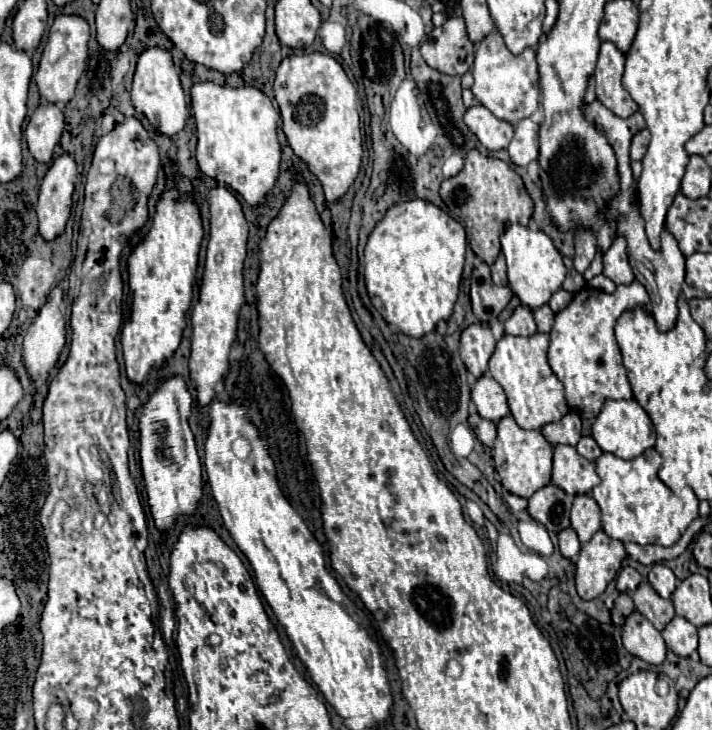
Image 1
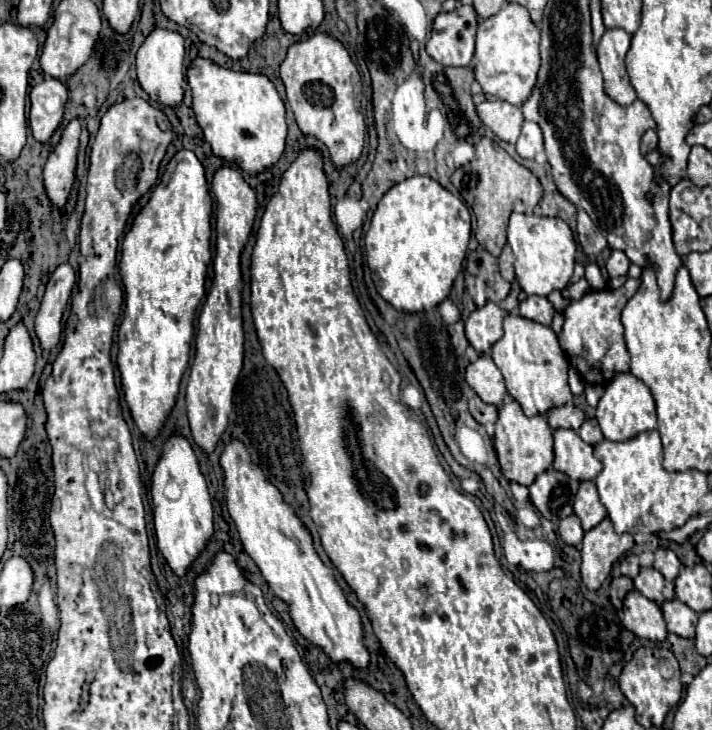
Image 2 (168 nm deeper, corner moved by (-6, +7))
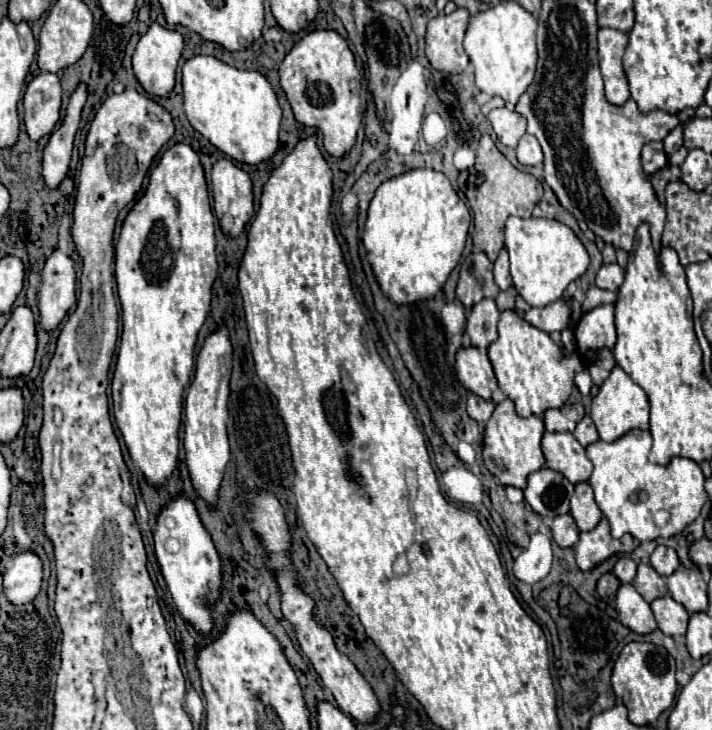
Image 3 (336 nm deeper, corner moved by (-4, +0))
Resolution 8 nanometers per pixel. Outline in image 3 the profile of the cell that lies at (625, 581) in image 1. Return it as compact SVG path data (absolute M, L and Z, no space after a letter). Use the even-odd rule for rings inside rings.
M620 557L614 565L614 575L620 579L620 583L632 583L636 575L636 563L630 557Z

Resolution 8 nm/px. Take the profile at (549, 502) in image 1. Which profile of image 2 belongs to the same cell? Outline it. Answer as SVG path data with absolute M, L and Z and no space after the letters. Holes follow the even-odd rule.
M548 468L530 486L530 502L546 520L558 524L564 516L570 516L574 512L572 504L576 492L578 482L570 480L564 472Z

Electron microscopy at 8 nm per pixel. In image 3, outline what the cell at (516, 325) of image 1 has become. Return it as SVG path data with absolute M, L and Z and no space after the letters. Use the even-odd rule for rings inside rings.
M572 283L558 301L546 305L544 309L530 309L530 311L524 315L524 319L526 319L530 325L534 325L534 327L538 327L538 329L542 329L542 331L546 331L546 333L564 331L564 329L570 325L572 293L574 293L574 291L576 291L576 285Z

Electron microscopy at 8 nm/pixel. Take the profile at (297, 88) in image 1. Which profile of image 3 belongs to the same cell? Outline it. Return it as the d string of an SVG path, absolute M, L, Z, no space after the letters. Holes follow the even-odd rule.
M332 29L312 31L306 37L302 37L298 43L294 43L290 53L280 63L278 73L280 73L280 85L288 97L288 103L294 111L296 121L322 131L324 147L330 155L342 157L344 153L348 153L356 143L356 133L358 133L358 127L362 125L362 111L360 111L360 71L354 63L354 55L346 39Z

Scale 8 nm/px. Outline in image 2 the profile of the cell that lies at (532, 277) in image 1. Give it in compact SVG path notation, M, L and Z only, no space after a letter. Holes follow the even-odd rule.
M514 212L508 224L508 244L516 256L516 280L526 294L548 296L552 290L562 290L570 282L574 272L576 242L564 220Z

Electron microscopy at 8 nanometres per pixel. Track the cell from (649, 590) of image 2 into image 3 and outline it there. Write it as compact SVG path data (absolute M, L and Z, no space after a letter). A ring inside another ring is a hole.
M640 563L638 565L638 575L632 581L632 587L648 601L652 603L658 597L666 595L666 579L654 571L652 565Z

